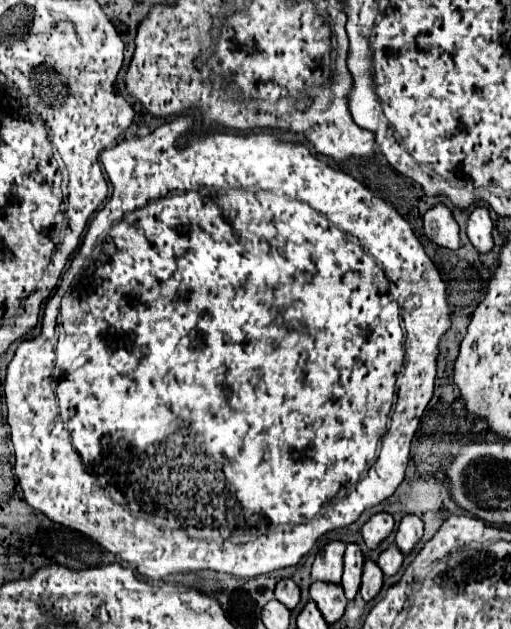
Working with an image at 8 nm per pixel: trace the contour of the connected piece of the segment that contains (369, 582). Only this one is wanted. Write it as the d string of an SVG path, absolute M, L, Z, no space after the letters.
M367 558L365 566L363 566L363 578L361 578L361 590L359 590L363 600L369 602L371 598L375 598L377 592L381 590L381 586L383 586L383 572L375 560Z

